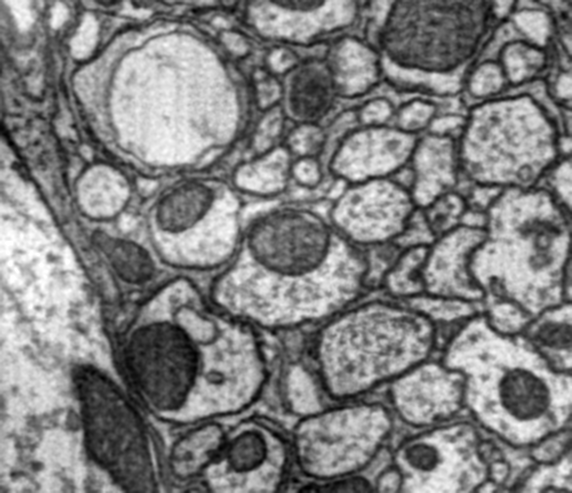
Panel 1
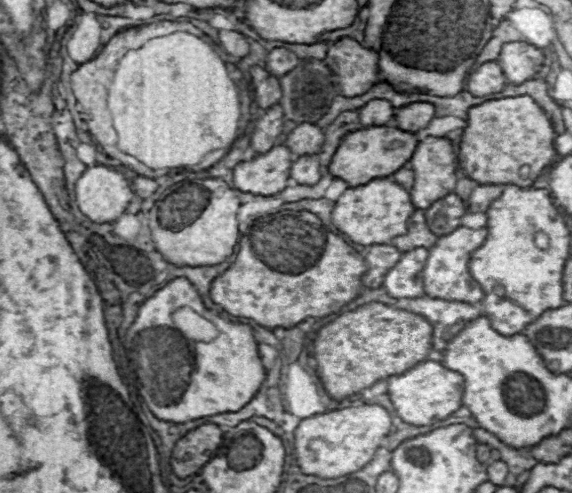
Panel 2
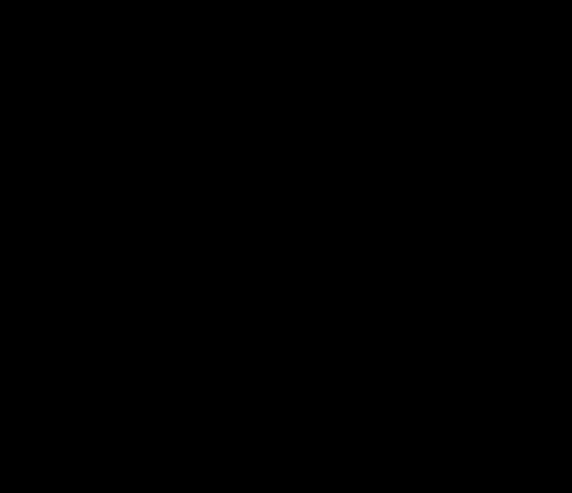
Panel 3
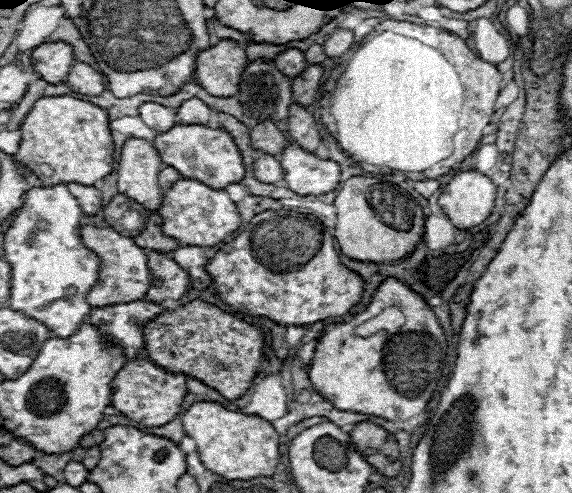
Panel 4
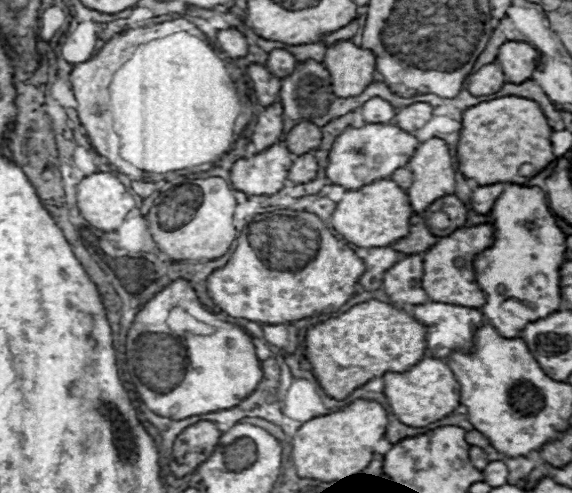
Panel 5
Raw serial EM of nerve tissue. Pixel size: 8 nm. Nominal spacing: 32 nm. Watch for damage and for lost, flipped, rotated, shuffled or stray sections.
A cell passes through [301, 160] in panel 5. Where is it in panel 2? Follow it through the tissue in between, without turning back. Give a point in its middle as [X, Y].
[306, 171]

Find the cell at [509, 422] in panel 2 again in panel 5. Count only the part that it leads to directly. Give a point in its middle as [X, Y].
[511, 401]

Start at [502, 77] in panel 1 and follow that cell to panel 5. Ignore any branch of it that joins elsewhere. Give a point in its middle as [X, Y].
[489, 80]

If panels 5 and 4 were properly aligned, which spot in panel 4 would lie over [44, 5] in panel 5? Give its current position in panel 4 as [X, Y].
[527, 5]

